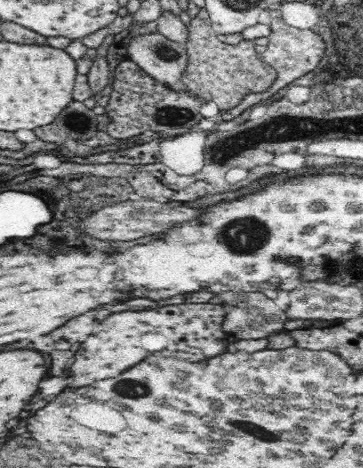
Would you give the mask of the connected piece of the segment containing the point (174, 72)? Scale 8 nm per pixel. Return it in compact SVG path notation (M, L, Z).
M156 30L132 38L128 56L160 83L176 91L184 89L181 74L188 64L185 44L174 42Z

